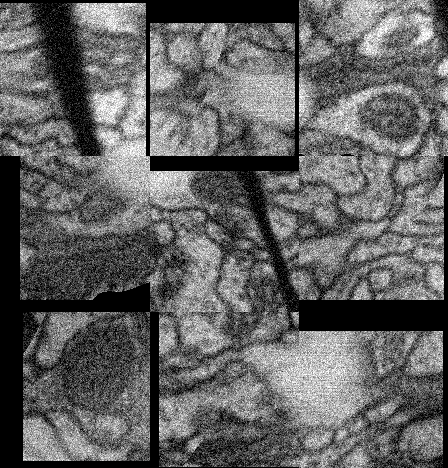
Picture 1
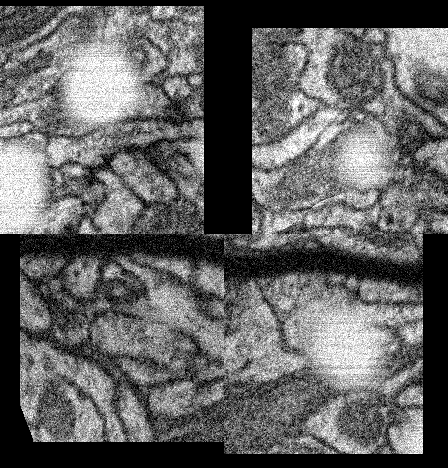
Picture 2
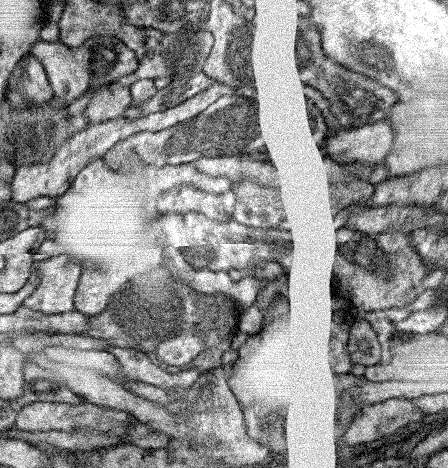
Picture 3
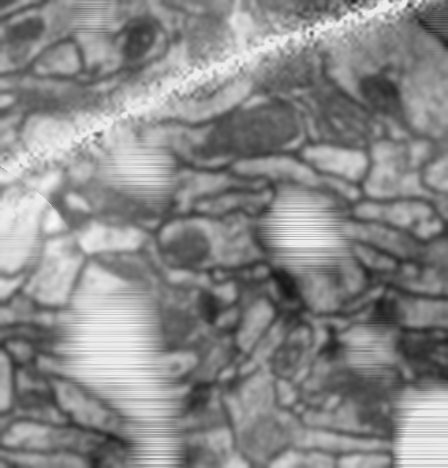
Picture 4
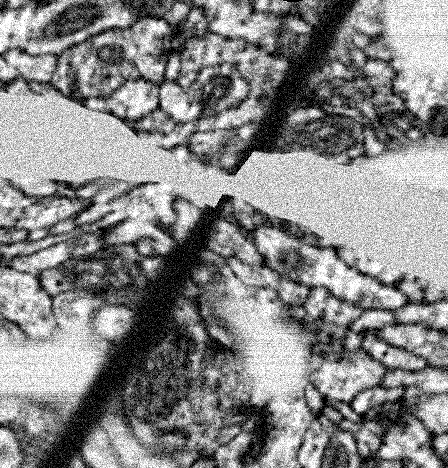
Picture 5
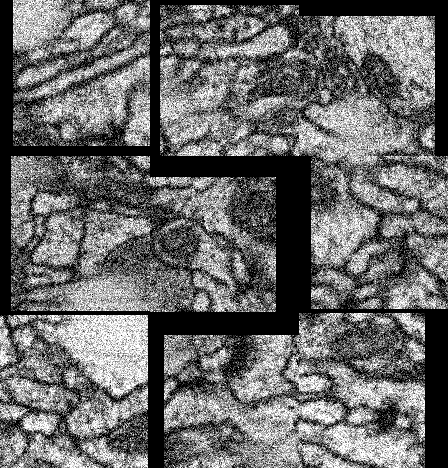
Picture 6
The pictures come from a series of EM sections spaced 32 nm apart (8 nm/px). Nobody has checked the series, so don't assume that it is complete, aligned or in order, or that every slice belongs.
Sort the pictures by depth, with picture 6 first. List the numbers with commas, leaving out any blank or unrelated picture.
6, 5, 1, 4, 3, 2

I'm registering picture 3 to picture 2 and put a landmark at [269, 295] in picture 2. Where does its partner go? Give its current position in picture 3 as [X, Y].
[232, 386]

